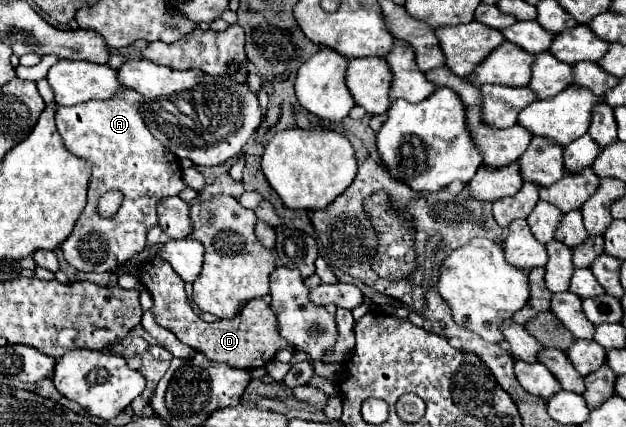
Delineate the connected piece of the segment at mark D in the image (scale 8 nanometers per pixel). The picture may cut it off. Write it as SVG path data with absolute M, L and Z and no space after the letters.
M154 256L136 268L140 274L140 282L144 286L148 286L148 292L152 294L152 300L154 300L152 310L156 314L158 324L162 324L164 328L174 332L180 342L206 354L210 360L228 364L232 368L252 370L252 368L266 366L270 360L274 360L278 350L282 350L282 348L292 350L292 346L284 338L280 338L278 320L270 306L270 300L272 300L270 296L248 302L248 306L244 306L244 310L240 314L236 314L236 318L232 318L232 320L218 320L214 324L208 324L192 312L190 304L186 302L184 280L172 270L170 264L166 264L164 260Z

